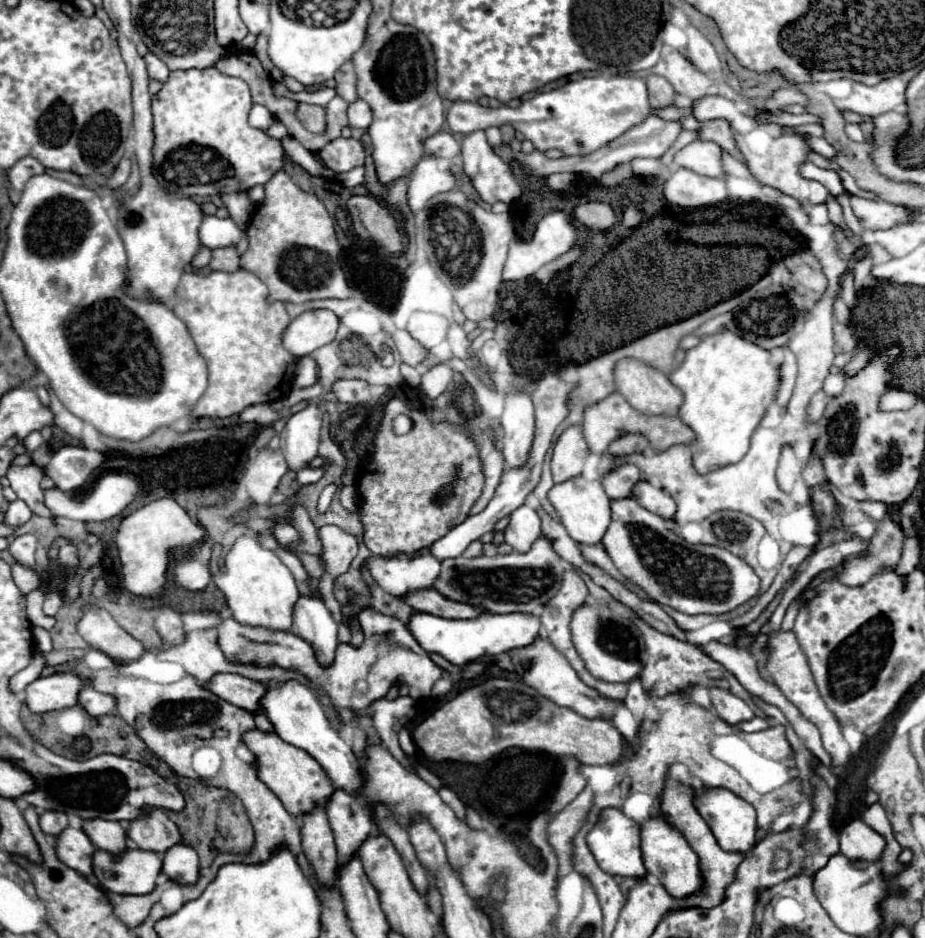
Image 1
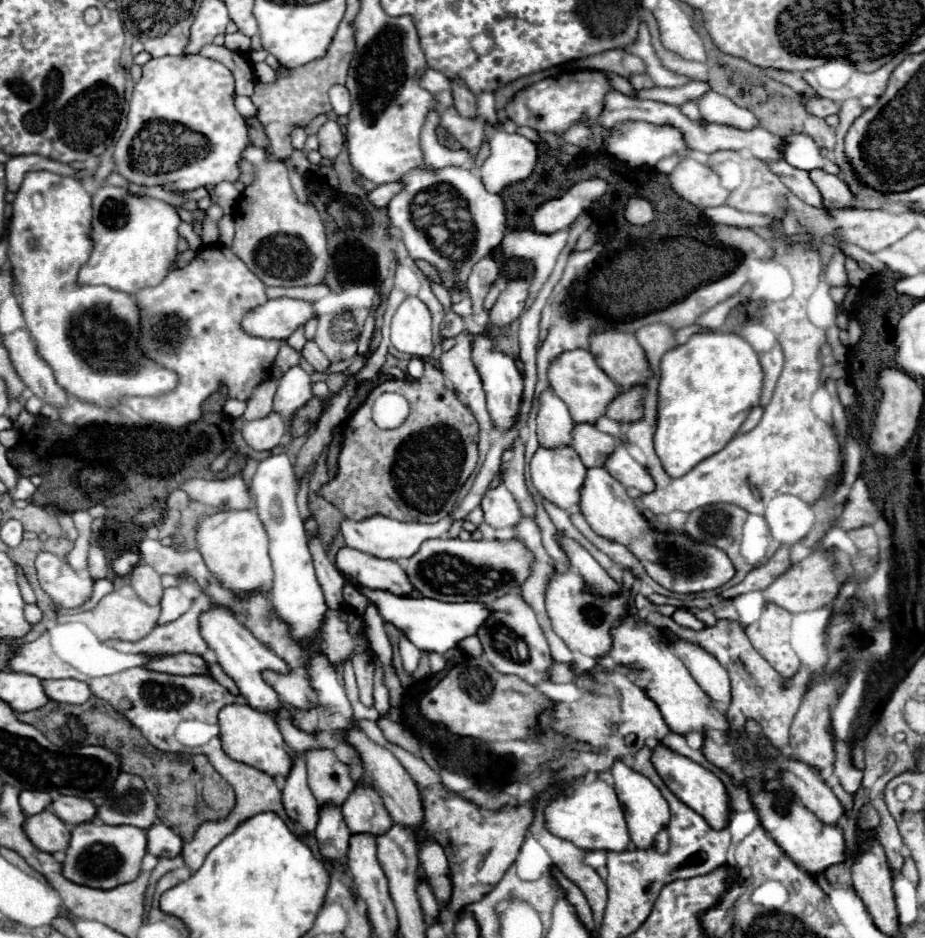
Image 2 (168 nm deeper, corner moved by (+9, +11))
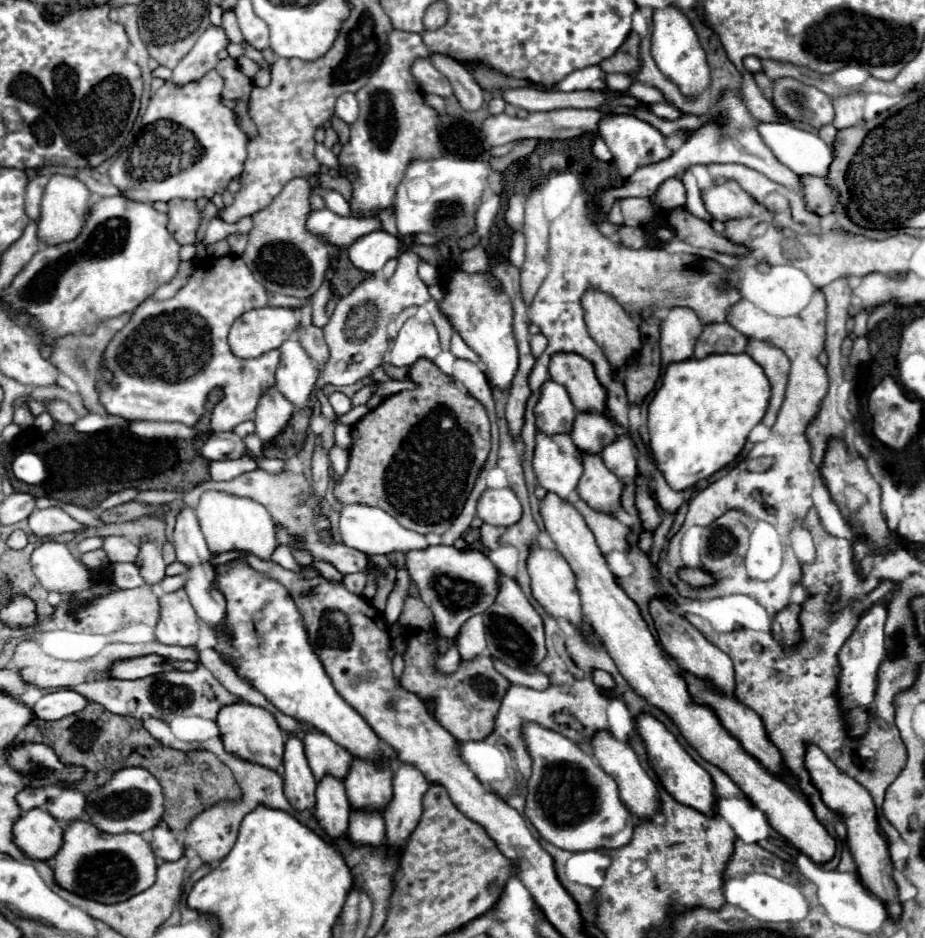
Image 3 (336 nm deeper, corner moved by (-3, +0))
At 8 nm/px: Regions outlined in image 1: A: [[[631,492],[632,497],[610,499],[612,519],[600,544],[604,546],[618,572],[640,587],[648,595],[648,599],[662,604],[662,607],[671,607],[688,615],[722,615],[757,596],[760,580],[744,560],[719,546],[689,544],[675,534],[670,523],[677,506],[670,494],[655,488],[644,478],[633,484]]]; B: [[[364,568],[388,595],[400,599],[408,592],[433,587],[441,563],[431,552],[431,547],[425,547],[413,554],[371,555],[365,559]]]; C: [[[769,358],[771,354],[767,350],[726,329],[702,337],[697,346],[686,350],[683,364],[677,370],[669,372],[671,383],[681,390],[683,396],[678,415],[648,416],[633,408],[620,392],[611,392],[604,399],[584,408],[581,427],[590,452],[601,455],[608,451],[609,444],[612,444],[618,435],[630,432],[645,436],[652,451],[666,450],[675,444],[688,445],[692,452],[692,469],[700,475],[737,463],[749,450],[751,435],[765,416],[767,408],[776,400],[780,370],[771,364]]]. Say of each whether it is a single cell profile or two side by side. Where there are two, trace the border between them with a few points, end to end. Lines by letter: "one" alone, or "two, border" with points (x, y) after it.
A: two, border (631, 497), (641, 506), (665, 517), (670, 522)
B: one
C: two, border (678, 415), (694, 434), (692, 441), (688, 445)

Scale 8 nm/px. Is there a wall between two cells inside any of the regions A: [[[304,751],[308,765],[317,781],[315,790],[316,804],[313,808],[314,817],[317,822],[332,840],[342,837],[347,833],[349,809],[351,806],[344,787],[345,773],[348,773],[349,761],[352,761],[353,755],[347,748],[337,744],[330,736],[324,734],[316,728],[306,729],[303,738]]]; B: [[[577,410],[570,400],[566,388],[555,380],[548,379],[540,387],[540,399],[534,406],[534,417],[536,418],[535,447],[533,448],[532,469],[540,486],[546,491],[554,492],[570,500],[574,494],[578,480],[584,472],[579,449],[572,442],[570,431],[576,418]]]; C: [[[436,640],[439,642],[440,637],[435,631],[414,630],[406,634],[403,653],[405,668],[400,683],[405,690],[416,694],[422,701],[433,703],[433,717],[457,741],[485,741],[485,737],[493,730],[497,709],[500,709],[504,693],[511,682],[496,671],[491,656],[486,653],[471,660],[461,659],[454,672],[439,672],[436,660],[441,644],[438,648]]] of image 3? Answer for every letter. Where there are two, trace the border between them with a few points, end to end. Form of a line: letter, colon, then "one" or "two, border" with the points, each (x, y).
A: two, border (317, 781), (324, 774), (329, 773), (336, 775), (342, 781)
B: two, border (537, 429), (550, 435), (554, 432), (568, 433)
C: one

